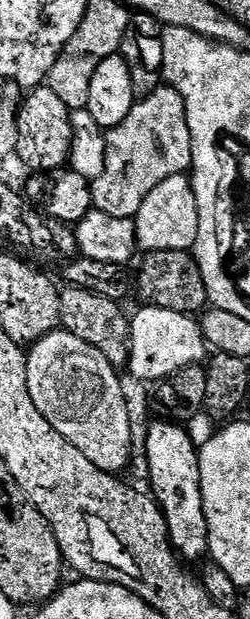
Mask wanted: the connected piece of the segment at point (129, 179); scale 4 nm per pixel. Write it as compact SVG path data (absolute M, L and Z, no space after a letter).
M161 84L148 98L136 101L121 124L106 131L105 172L91 184L94 209L109 216L134 218L145 196L169 176L187 174L192 166L193 144L185 112L185 100L176 90Z

